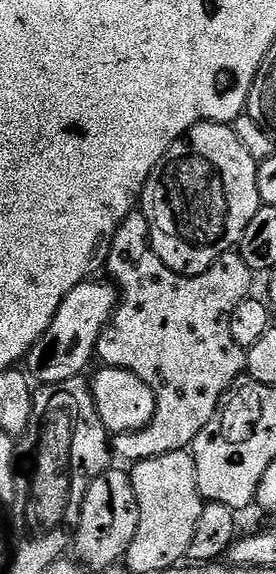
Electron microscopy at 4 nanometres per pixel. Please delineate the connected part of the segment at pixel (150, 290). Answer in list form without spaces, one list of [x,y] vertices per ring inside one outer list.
[[[133,211],[118,227],[108,252],[106,273],[114,282],[119,297],[116,315],[111,325],[96,344],[96,357],[109,369],[125,369],[154,391],[156,410],[154,419],[145,429],[136,433],[113,436],[110,449],[113,454],[125,457],[128,463],[170,455],[179,449],[187,450],[194,443],[198,431],[214,419],[226,394],[241,380],[246,369],[246,351],[234,343],[230,335],[230,319],[238,307],[253,292],[254,270],[240,257],[239,252],[224,253],[211,267],[198,277],[176,273],[152,249],[152,229],[143,212]]]

